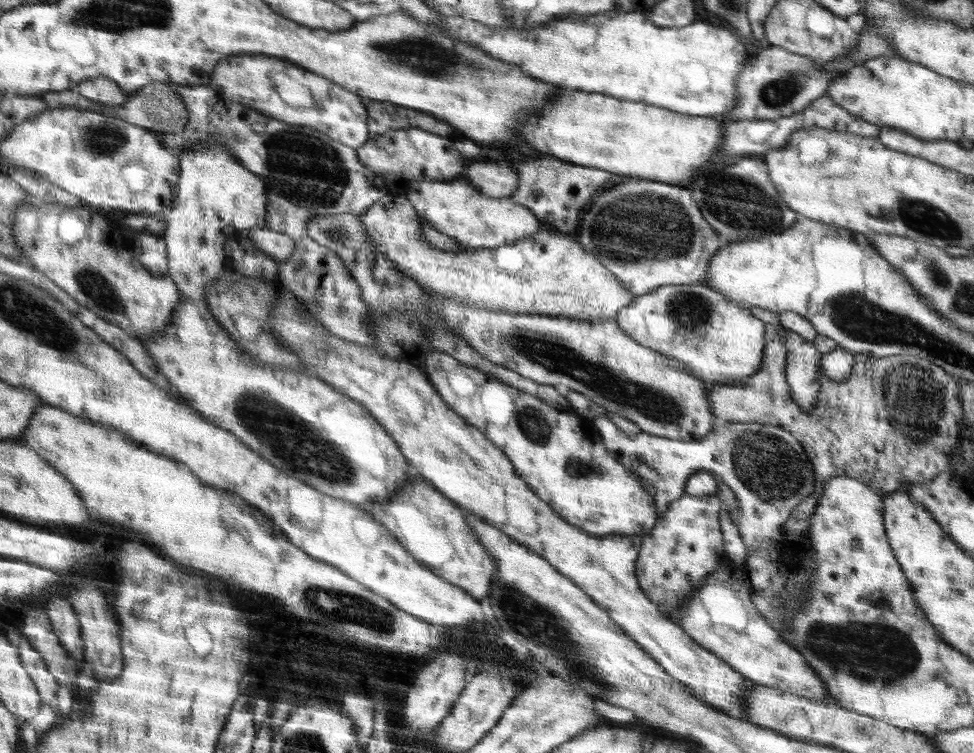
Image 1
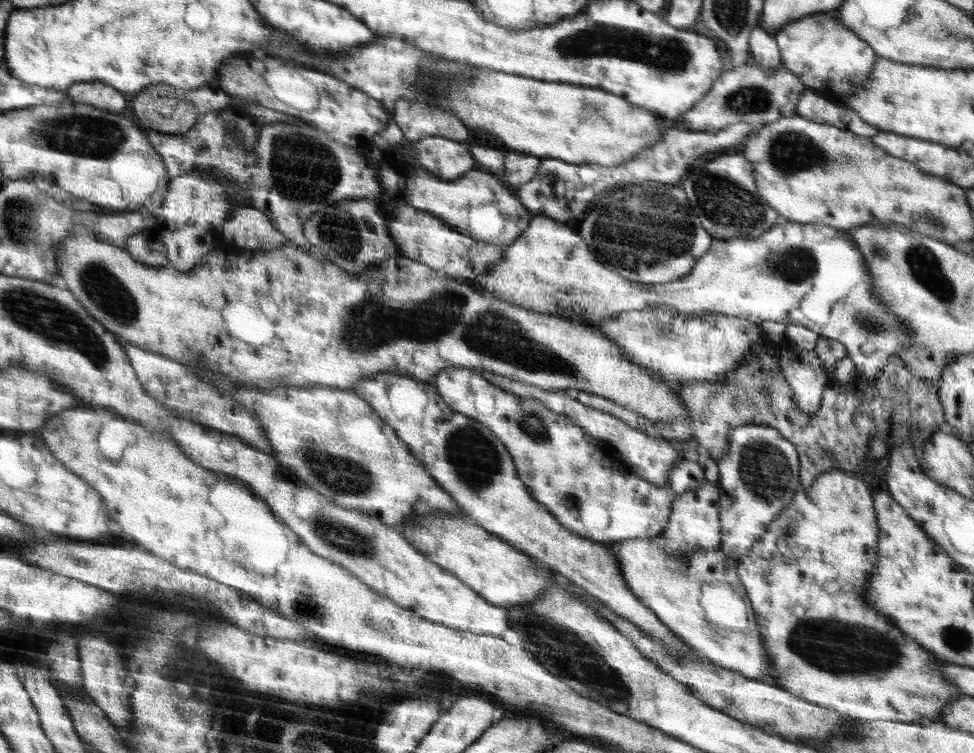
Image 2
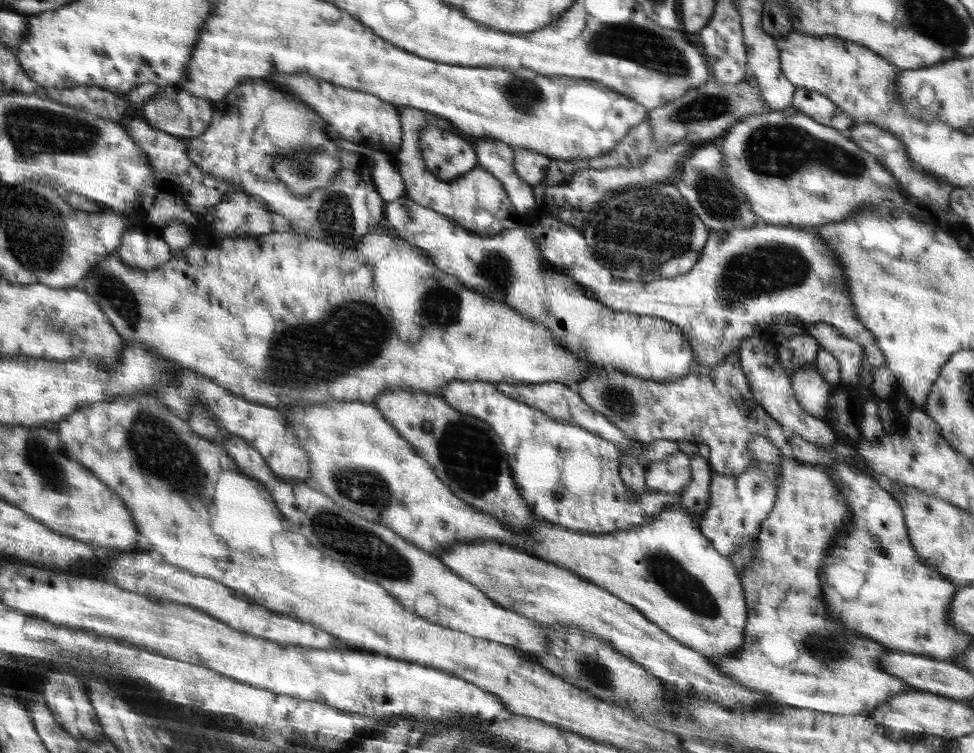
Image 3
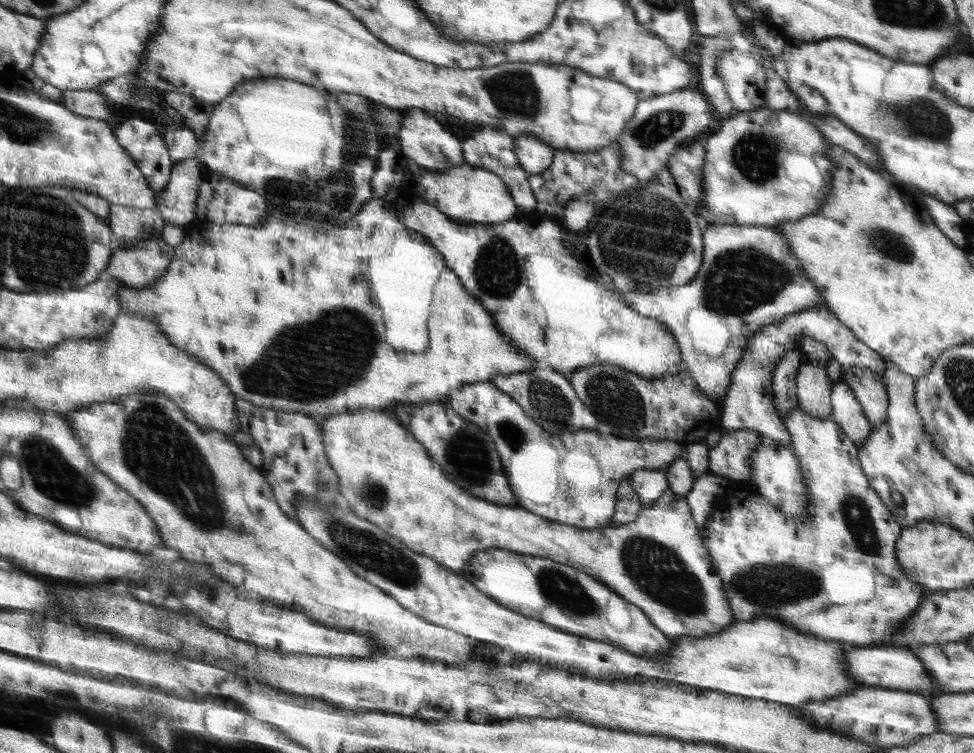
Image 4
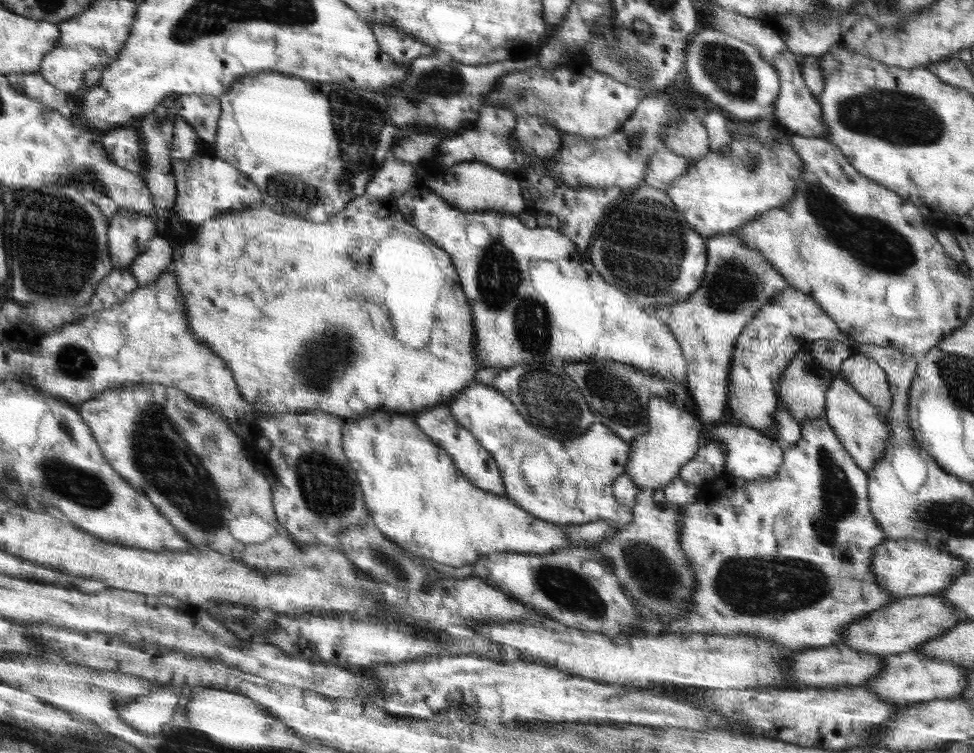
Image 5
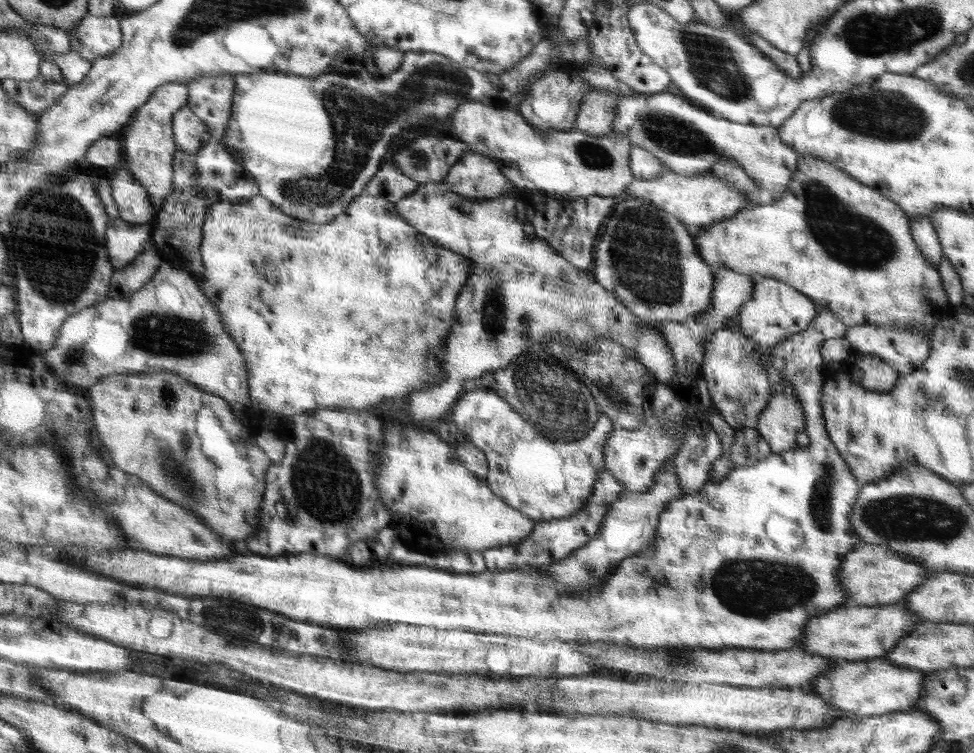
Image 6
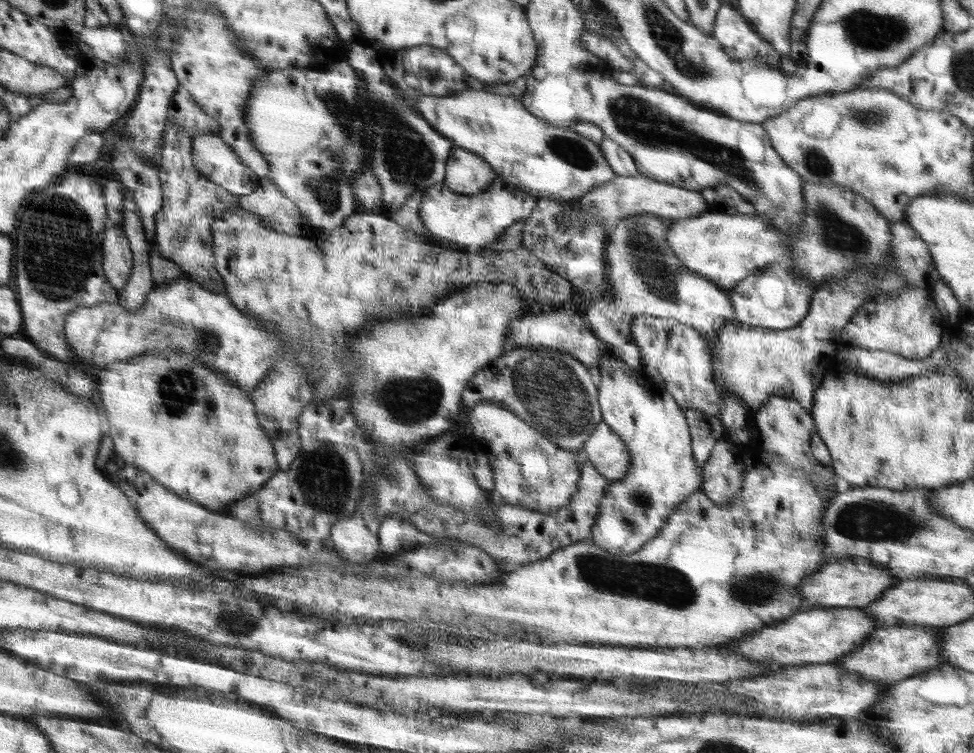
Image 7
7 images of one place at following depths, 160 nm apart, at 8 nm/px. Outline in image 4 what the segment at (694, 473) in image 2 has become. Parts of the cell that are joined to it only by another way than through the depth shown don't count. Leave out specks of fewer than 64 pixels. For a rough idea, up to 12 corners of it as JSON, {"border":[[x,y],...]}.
{"border":[[638,469],[628,477],[641,508],[669,490],[666,470]]}

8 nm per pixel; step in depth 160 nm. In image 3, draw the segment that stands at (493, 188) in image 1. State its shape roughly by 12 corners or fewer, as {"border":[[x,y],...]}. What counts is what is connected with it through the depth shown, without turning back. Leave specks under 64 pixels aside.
{"border":[[513,147],[514,166],[532,187],[545,179],[551,159]]}

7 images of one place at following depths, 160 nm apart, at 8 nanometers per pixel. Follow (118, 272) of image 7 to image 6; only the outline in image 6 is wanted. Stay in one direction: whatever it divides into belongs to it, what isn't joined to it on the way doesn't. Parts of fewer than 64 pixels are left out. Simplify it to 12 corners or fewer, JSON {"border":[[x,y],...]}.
{"border":[[120,218],[108,229],[114,271],[144,250],[152,225],[132,226]]}

